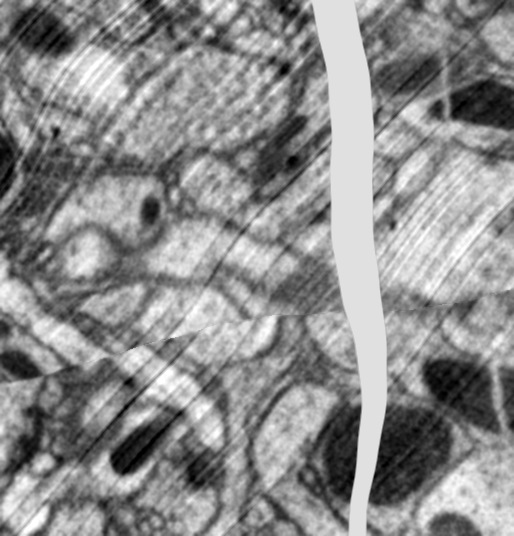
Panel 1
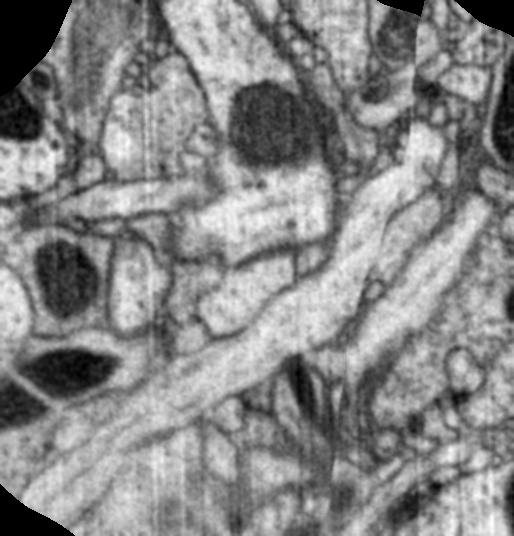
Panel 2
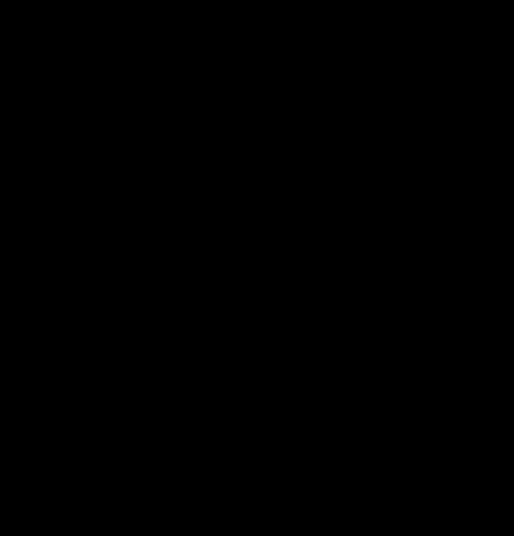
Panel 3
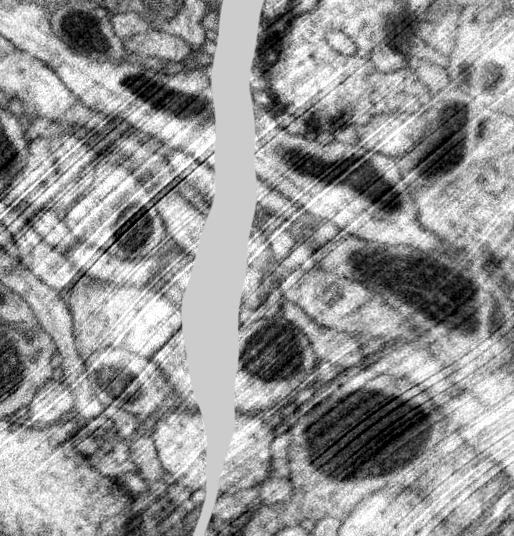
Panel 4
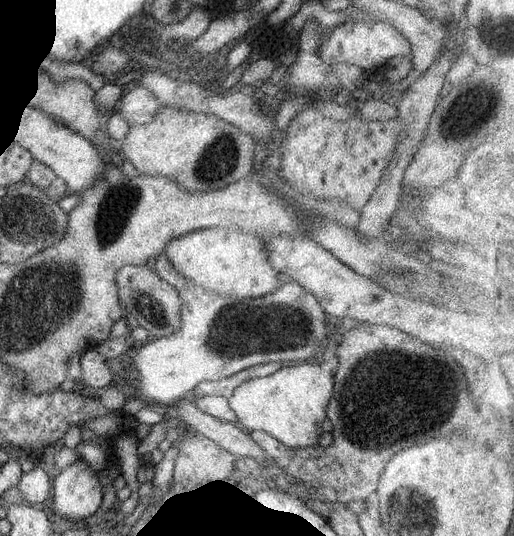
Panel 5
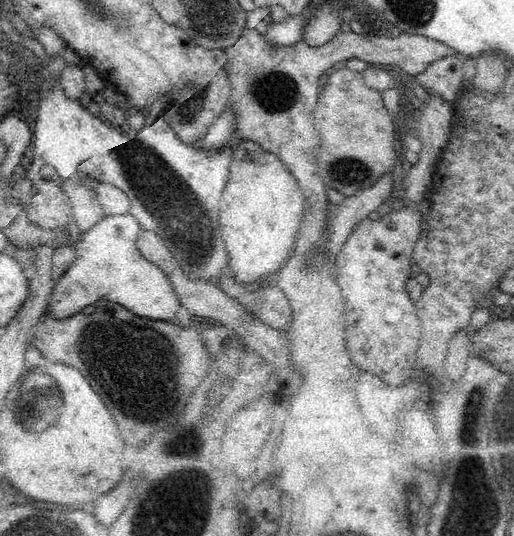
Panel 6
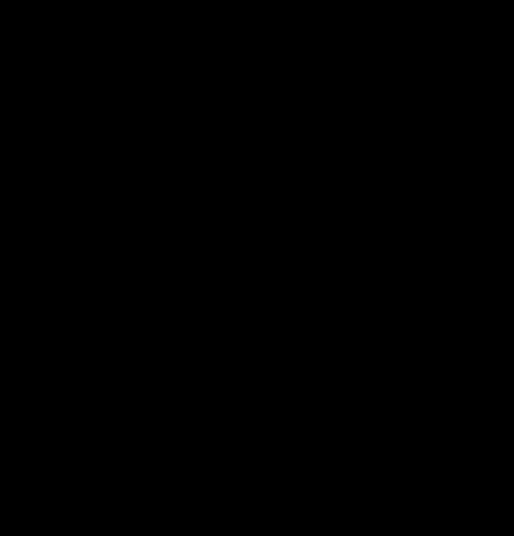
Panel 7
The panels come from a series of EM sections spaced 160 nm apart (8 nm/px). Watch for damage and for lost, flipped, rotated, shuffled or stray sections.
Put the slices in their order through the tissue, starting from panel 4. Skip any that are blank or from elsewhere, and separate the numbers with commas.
4, 5, 6, 1, 2

